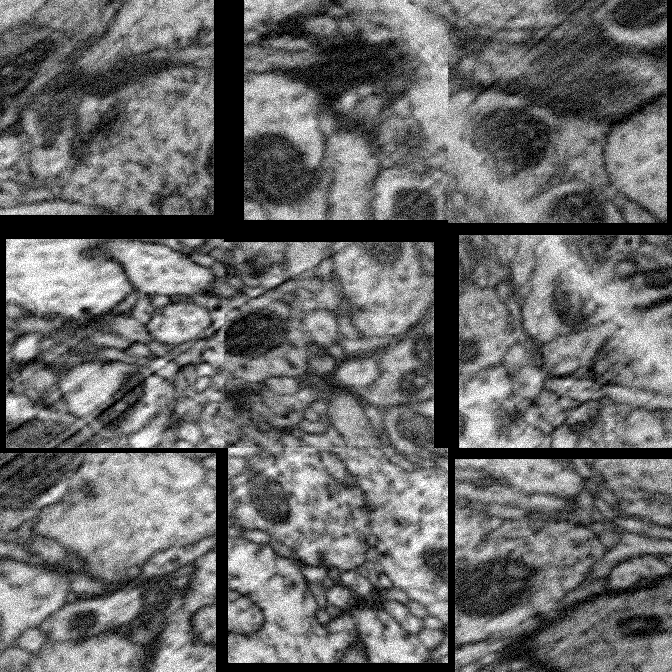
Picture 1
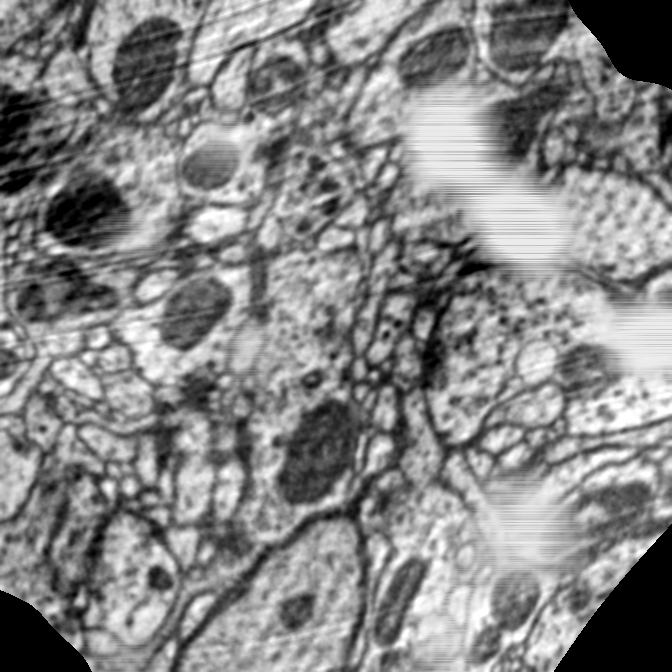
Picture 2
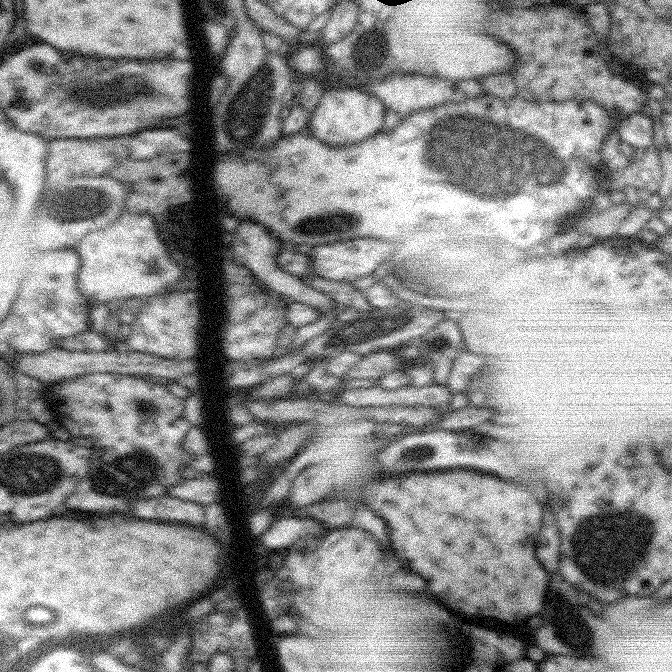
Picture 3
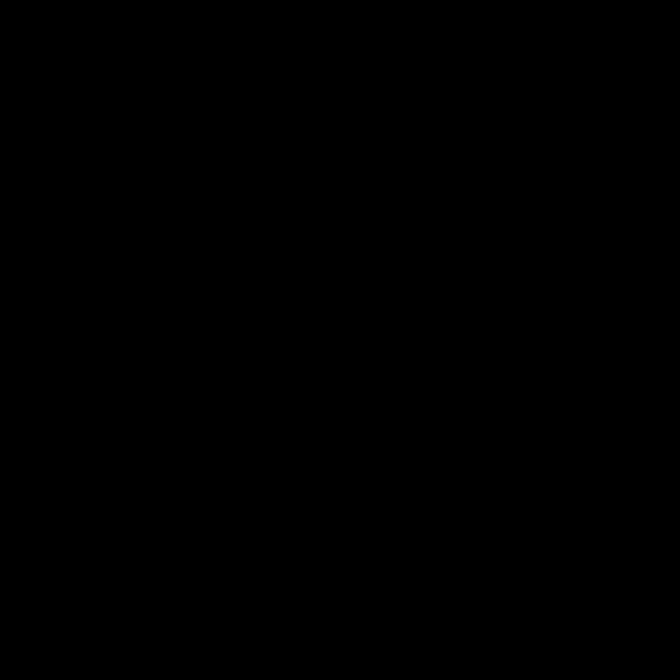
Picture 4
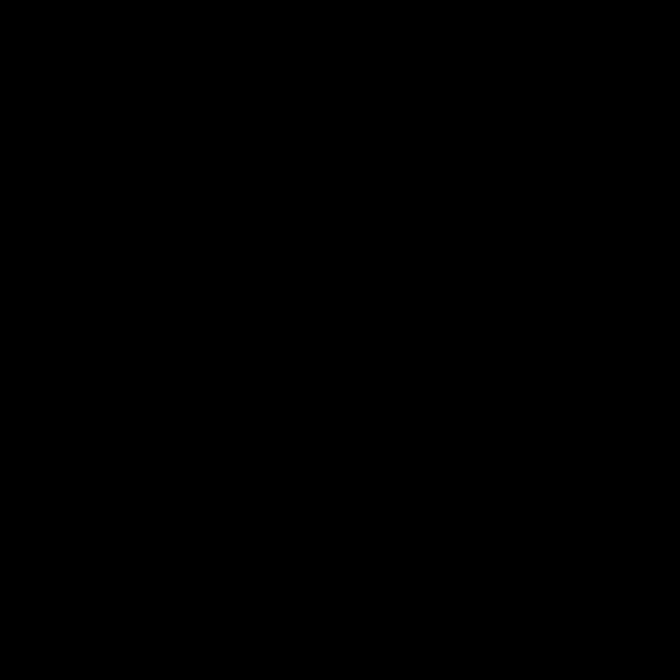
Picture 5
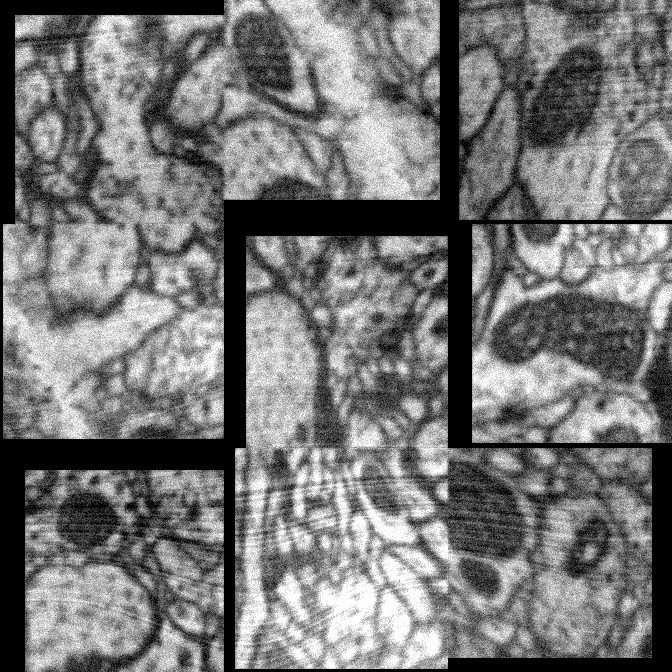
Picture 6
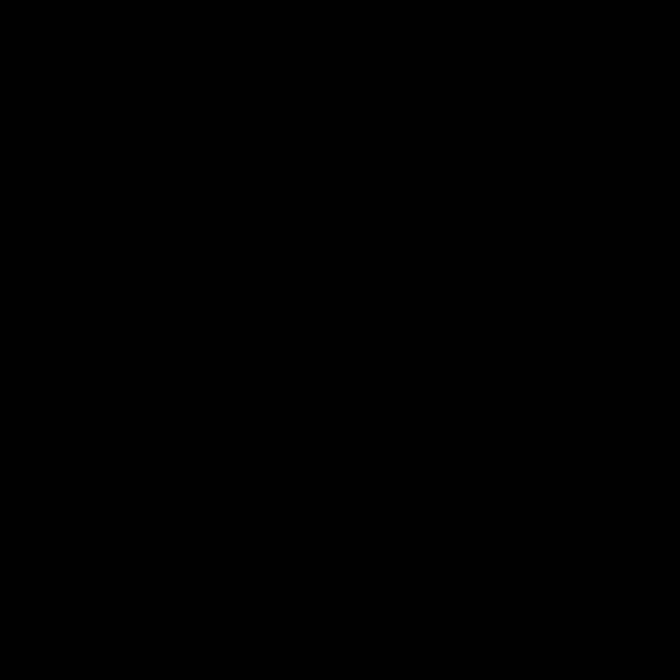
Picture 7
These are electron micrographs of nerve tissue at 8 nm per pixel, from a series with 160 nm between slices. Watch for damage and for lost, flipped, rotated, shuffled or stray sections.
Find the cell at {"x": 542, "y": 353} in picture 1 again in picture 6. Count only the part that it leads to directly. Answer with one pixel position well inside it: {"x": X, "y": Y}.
{"x": 419, "y": 27}

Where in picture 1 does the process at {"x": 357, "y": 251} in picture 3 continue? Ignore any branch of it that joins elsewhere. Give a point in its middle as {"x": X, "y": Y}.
{"x": 152, "y": 270}

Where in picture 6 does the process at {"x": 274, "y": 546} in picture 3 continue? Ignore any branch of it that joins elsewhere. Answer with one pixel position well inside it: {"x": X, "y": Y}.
{"x": 440, "y": 539}

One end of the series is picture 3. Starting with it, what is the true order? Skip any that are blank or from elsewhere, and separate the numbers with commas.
3, 6, 2, 1

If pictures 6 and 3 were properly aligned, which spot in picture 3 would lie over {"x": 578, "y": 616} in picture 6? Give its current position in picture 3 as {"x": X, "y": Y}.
{"x": 487, "y": 395}

